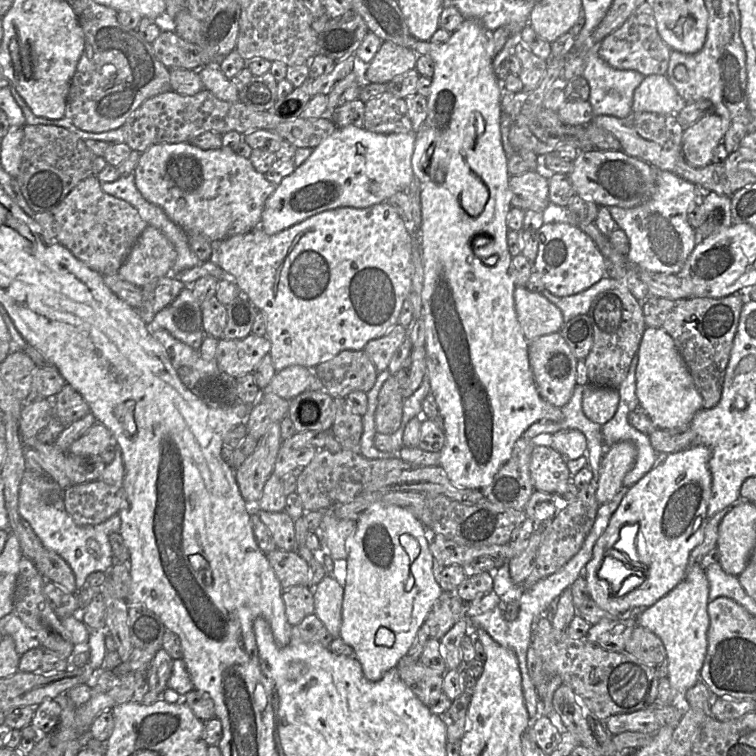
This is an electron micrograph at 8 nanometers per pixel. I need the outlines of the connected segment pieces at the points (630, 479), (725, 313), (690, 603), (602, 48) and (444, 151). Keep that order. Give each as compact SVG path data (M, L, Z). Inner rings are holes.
M648 435L629 436L630 442L636 448L636 458L632 468L623 479L623 488L629 488L647 474L659 461L658 453L653 449Z
M735 293L722 298L678 300L648 297L642 302L645 326L663 329L672 337L702 397L703 409L713 408L720 400L725 369L737 331L741 309L745 302L743 293Z
M698 564L691 567L687 565L683 579L673 590L634 616L637 626L650 630L661 639L666 651L665 661L668 667L666 678L673 691L671 704L683 714L691 707L685 699L685 693L699 682L707 653L708 603L708 581L705 570Z
M650 1L637 7L620 27L601 40L598 50L600 57L611 67L619 70L634 70L644 77L666 75L671 51L657 32Z
M466 18L460 27L452 32L449 40L441 45L430 43L429 40L417 40L409 35L407 48L412 49L418 55L429 55L434 63L434 73L431 78L430 93L427 97L426 125L429 135L429 148L426 151L426 159L429 161L427 172L432 176L431 181L420 185L421 199L421 249L423 257L424 281L422 289L422 316L425 324L425 349L426 367L430 381L430 392L437 403L438 412L444 420L445 442L440 452L439 467L441 467L453 486L460 489L477 489L489 485L499 469L510 459L516 441L534 423L558 422L562 419L561 408L555 407L545 401L539 394L533 377L528 358L528 343L522 333L517 319L514 301L514 291L517 287L514 280L509 276L512 256L507 243L508 226L507 214L512 208L511 191L509 188L510 174L508 172L508 157L503 149L500 131L500 89L493 71L492 57L487 54L486 29L476 20ZM471 171L477 175L489 189L489 200L483 211L476 217L469 216L460 204L460 195L464 188L471 183ZM479 235L489 236L496 245L497 263L490 267L478 258L472 247L472 242Z

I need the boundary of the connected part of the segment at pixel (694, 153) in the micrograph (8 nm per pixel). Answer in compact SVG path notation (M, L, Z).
M712 113L687 127L682 135L682 152L688 164L704 167L712 163L714 150L729 128L729 120Z

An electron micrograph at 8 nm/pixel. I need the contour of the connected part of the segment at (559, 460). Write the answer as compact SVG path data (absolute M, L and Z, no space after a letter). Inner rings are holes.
M535 446L529 465L534 489L549 494L563 494L571 479L566 461L550 446Z

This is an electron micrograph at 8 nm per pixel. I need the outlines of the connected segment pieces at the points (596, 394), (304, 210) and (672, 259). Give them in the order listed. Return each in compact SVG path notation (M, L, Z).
M585 385L582 397L582 411L593 423L603 425L616 413L620 396L616 388Z
M355 126L337 128L315 147L307 160L285 177L265 202L260 228L267 235L286 230L307 218L336 208L363 209L385 202L400 191L406 191L415 180L412 155L415 133L377 134Z
M656 171L656 185L652 196L643 204L632 208L618 206L608 207L612 218L619 229L623 230L629 239L627 259L651 272L677 274L683 268L687 258L698 242L694 229L688 222L688 208L700 200L700 190L695 184L686 181L669 171Z

